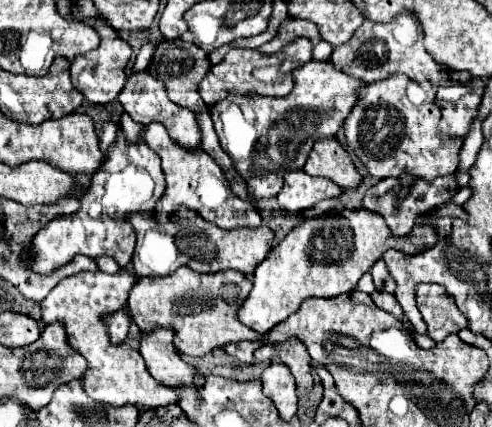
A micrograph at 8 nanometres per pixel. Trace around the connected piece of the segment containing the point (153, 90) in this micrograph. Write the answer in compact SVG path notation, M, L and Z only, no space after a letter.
M147 70L143 72L131 72L125 88L121 90L119 94L119 102L121 106L125 108L125 112L137 122L137 124L149 124L149 122L159 122L167 128L171 140L185 148L185 150L191 150L191 152L197 152L201 150L201 130L199 130L199 124L195 120L195 116L187 110L187 108L181 108L177 104L173 104L169 98L167 98L167 90L165 90L165 84L159 82L157 78L153 78L153 74L149 74Z

